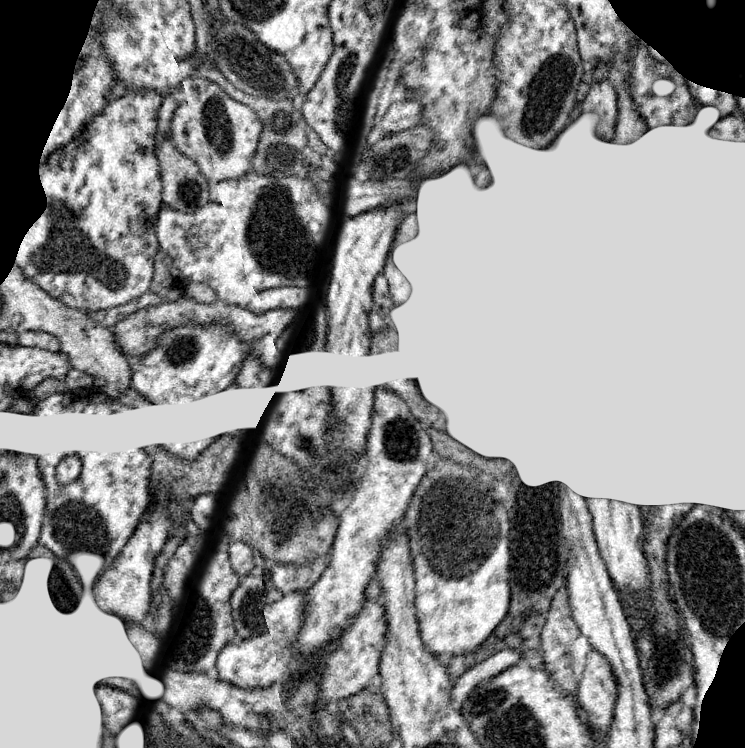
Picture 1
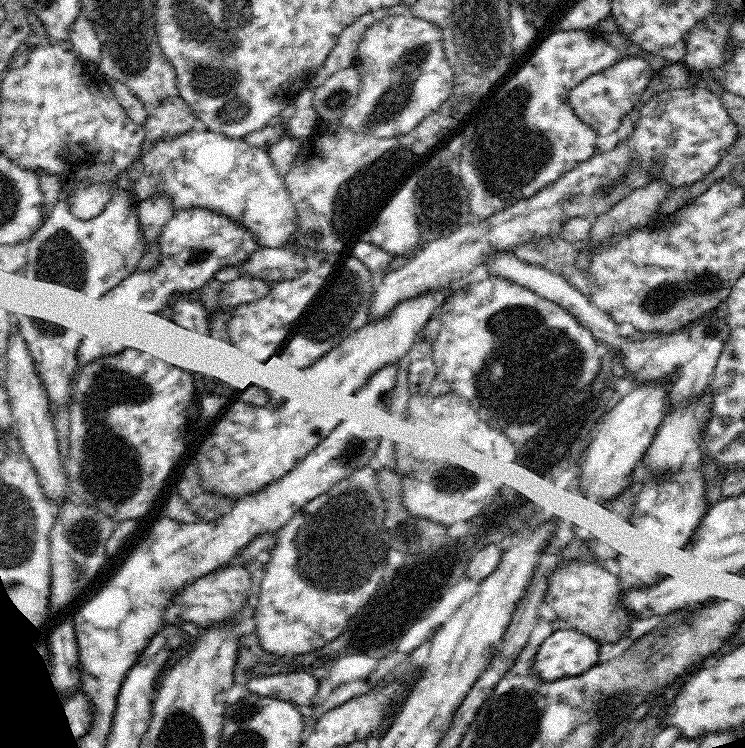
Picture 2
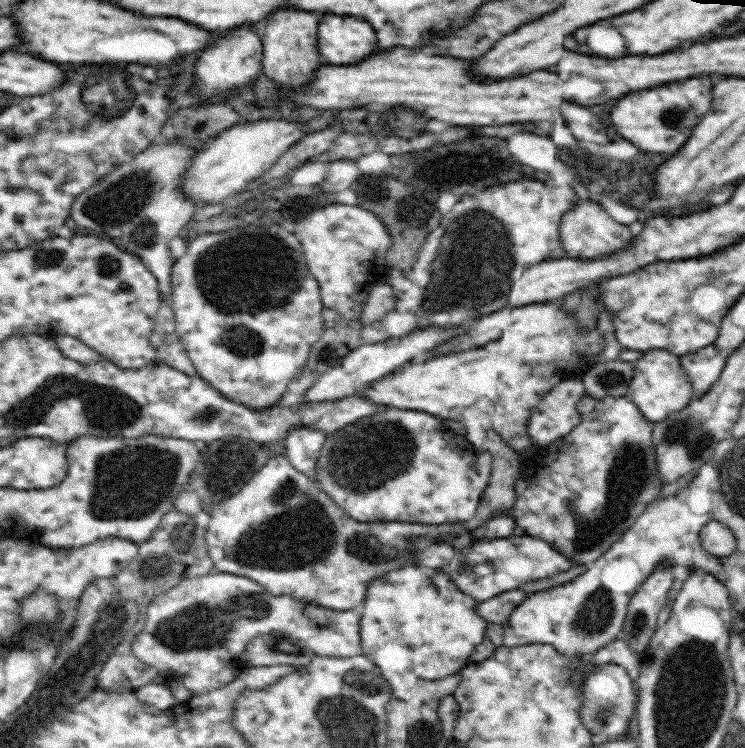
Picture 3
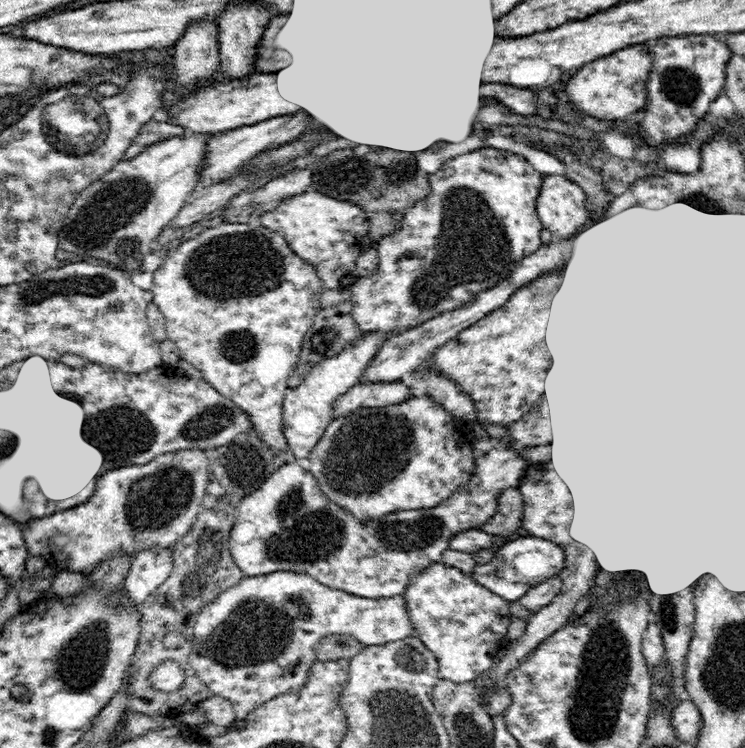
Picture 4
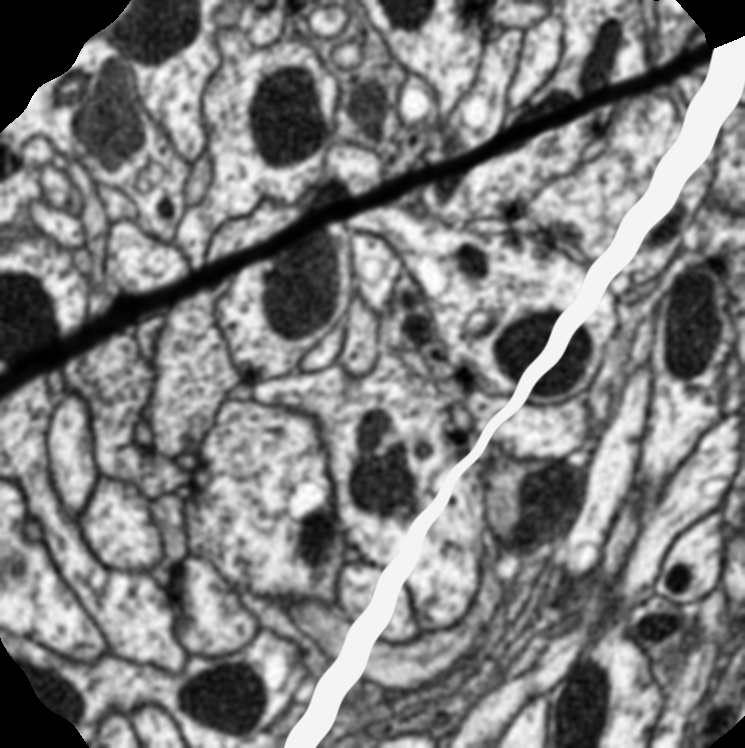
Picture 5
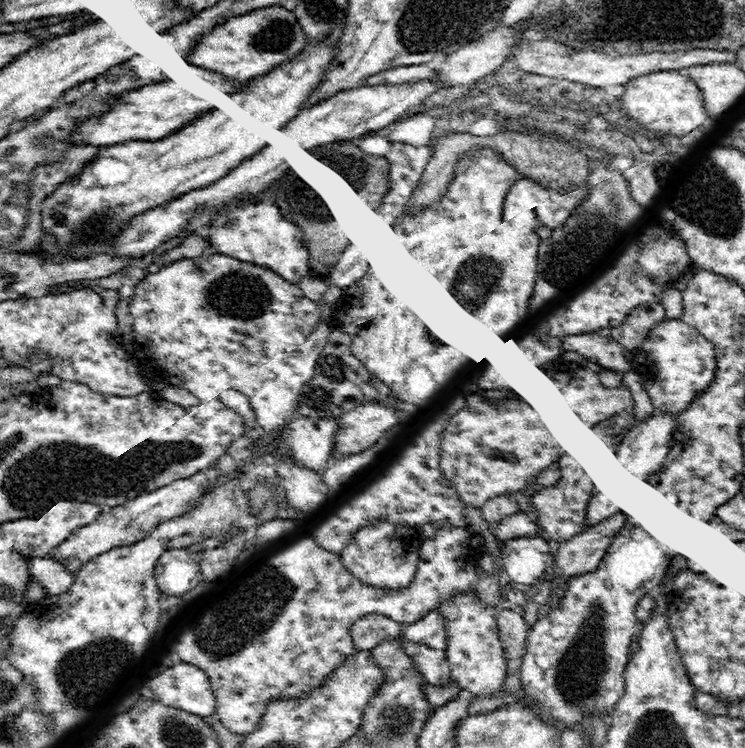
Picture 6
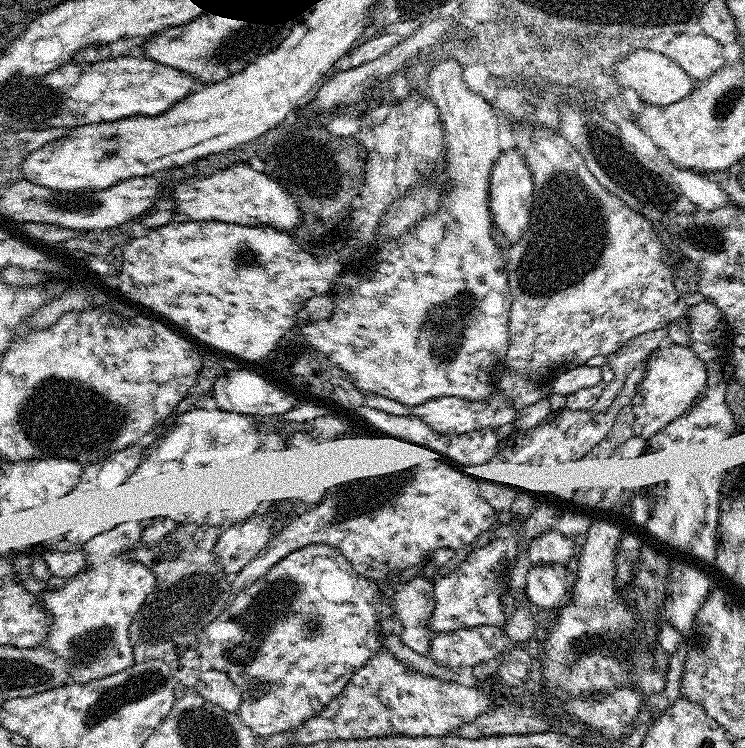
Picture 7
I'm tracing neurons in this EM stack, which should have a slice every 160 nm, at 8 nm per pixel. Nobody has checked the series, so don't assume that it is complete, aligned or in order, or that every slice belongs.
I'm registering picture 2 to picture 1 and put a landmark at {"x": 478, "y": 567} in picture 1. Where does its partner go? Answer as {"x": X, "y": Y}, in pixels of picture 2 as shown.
{"x": 321, "y": 595}

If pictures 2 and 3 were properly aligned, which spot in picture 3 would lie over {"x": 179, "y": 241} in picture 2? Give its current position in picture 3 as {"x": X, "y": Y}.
{"x": 479, "y": 581}

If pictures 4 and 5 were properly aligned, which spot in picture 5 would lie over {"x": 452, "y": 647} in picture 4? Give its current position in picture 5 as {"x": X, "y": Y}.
{"x": 146, "y": 253}

